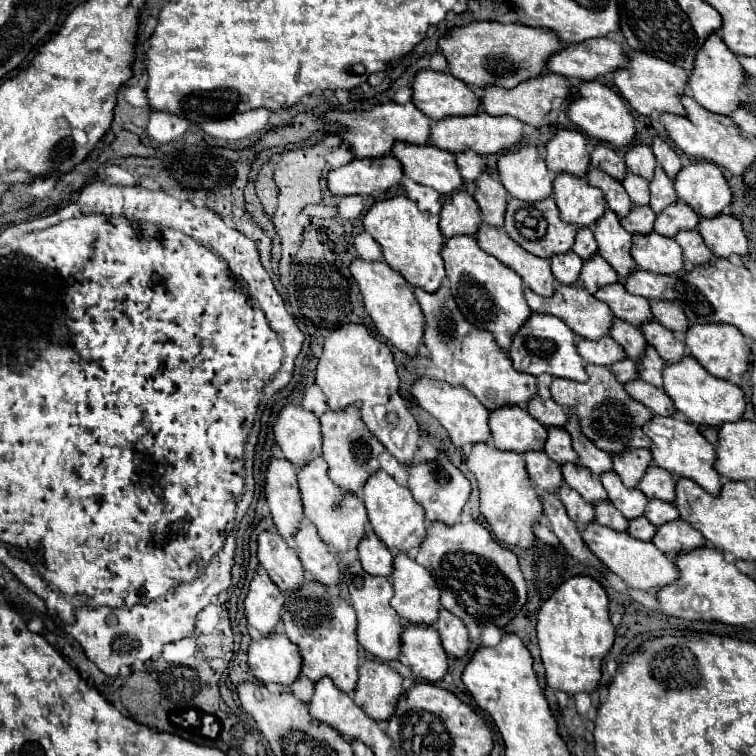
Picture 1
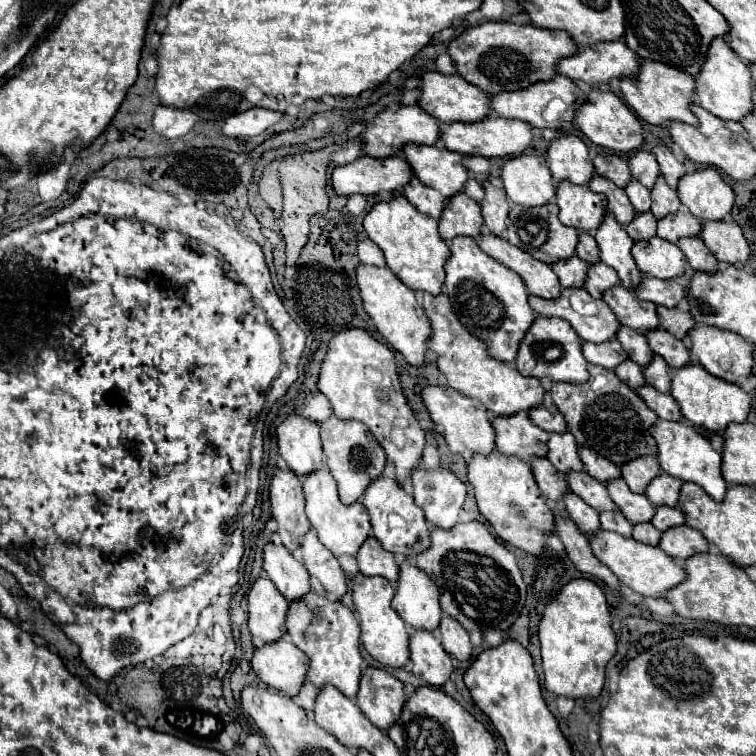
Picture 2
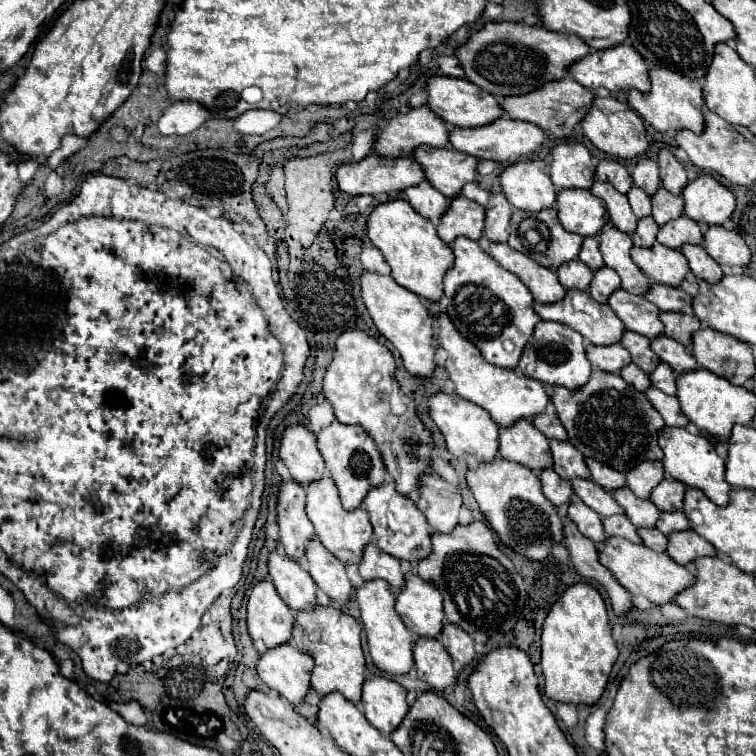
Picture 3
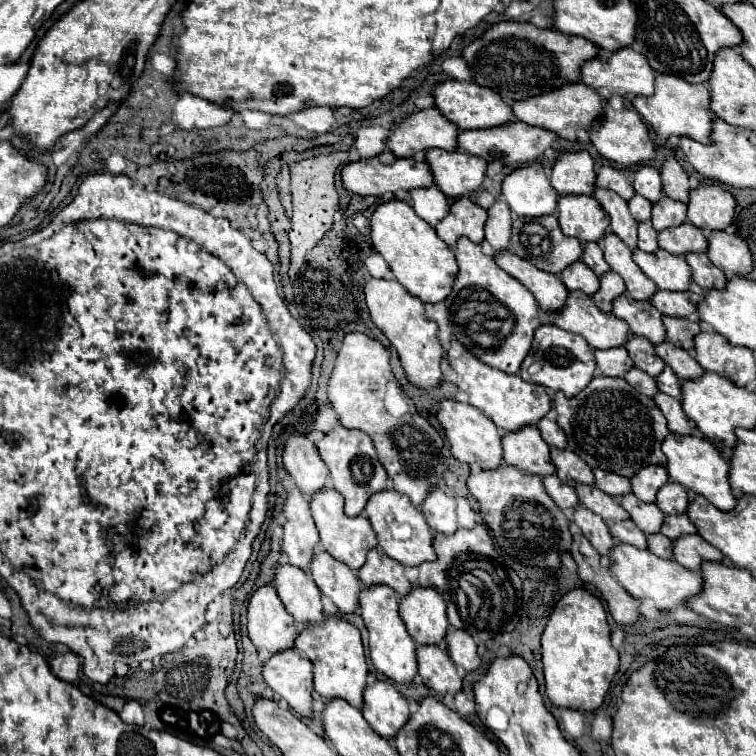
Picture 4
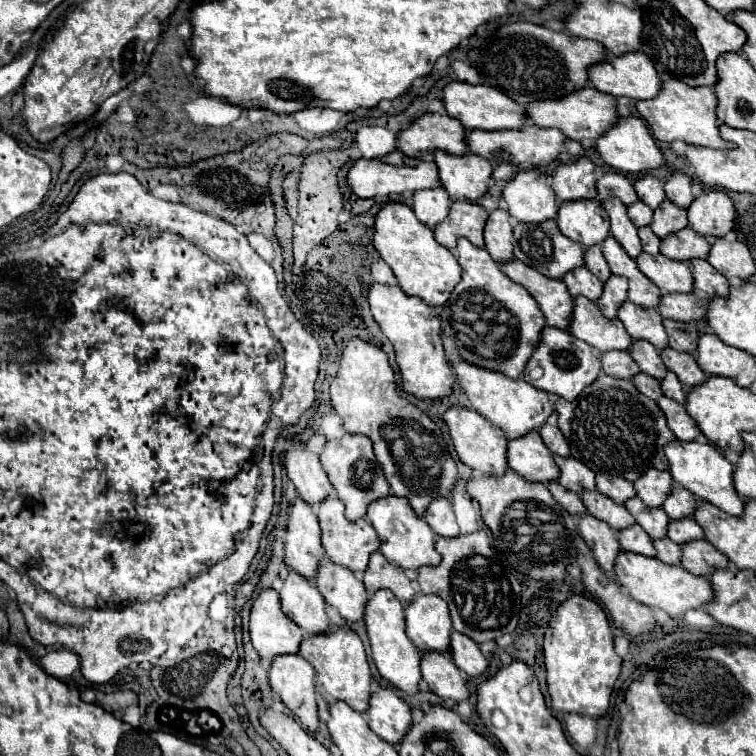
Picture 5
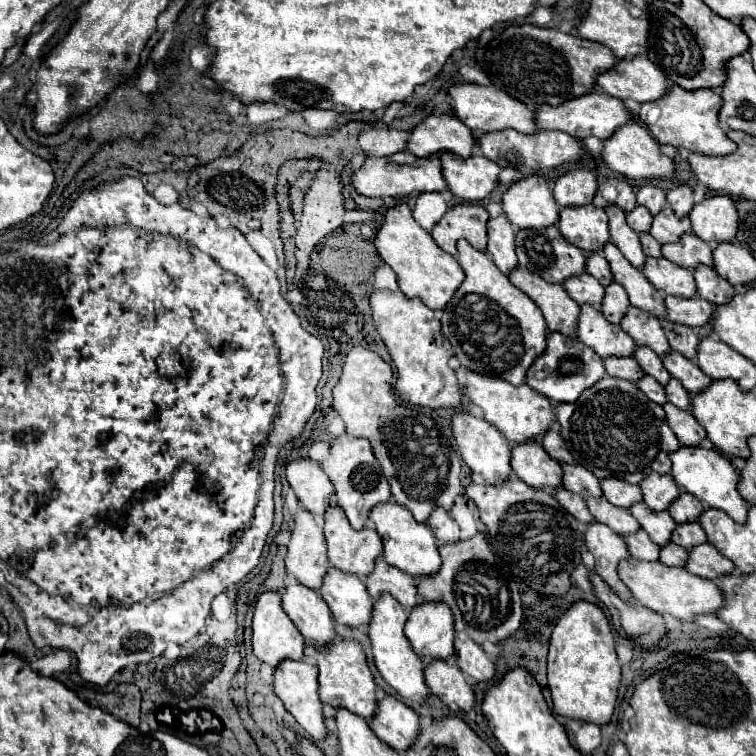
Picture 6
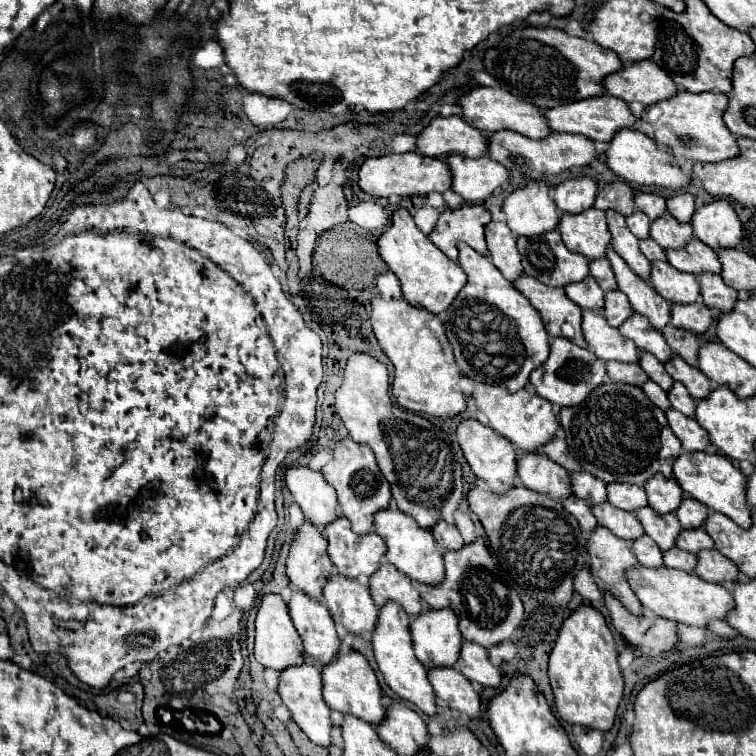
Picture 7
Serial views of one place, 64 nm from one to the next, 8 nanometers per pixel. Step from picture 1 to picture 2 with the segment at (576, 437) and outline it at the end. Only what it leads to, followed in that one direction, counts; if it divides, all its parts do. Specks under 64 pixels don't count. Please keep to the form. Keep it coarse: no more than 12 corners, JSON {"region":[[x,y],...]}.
{"region":[[578,446],[584,470],[604,482],[620,468],[598,452]]}

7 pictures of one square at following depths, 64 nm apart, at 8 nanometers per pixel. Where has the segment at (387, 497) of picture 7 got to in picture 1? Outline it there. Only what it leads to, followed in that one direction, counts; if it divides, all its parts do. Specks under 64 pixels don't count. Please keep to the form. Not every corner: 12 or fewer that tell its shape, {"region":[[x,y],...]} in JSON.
{"region":[[356,404],[320,416],[322,456],[340,488],[358,492],[382,442]]}

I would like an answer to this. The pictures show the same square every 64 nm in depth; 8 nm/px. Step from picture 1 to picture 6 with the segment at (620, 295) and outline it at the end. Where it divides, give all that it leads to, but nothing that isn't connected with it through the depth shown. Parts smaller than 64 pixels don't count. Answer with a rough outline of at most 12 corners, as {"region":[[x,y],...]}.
{"region":[[630,306],[620,326],[658,356],[670,350],[660,318]]}

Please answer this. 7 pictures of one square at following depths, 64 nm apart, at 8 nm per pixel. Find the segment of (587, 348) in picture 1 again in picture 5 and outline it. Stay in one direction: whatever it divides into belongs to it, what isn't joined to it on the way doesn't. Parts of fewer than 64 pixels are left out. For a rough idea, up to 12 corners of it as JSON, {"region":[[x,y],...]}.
{"region":[[628,352],[602,354],[602,372],[614,378],[630,378],[640,372]]}

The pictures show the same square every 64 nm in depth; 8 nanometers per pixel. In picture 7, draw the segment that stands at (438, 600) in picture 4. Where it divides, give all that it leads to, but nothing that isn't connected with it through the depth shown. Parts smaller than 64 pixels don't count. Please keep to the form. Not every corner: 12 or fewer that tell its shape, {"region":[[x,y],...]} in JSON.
{"region":[[450,608],[420,612],[410,622],[424,666],[454,666],[462,634]]}

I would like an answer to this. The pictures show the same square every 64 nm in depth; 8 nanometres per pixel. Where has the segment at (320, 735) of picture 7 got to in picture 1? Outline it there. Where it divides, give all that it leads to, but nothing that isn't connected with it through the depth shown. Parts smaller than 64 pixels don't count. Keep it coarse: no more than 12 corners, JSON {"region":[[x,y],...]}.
{"region":[[286,634],[252,640],[248,666],[262,682],[288,686],[300,650]]}

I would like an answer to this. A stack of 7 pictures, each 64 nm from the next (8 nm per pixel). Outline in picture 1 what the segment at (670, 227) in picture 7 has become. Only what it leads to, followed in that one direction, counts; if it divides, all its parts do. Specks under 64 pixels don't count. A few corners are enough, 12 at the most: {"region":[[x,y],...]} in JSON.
{"region":[[656,164],[650,208],[660,214],[676,202],[672,180]]}

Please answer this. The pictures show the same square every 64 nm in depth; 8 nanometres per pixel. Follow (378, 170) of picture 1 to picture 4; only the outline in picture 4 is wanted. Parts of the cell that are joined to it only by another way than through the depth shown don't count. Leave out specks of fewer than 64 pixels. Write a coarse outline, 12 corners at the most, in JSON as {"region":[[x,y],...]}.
{"region":[[390,152],[346,164],[344,188],[358,196],[434,184],[424,160]]}

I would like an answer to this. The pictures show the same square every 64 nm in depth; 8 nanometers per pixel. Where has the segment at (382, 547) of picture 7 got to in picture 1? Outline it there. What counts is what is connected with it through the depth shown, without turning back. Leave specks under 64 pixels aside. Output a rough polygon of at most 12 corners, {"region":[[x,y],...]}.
{"region":[[318,456],[298,468],[304,516],[336,552],[366,534],[364,502]]}

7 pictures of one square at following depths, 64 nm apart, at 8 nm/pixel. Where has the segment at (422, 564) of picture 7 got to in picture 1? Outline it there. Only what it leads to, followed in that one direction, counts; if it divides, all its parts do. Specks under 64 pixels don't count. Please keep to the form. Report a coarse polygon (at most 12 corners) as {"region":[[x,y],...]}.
{"region":[[386,470],[362,500],[378,538],[396,552],[426,536],[424,508]]}

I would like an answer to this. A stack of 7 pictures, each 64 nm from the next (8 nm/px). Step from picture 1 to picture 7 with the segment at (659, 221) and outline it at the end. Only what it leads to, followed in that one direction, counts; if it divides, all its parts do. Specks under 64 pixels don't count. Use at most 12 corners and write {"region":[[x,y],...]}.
{"region":[[698,238],[664,250],[668,262],[690,274],[720,272],[716,250]]}

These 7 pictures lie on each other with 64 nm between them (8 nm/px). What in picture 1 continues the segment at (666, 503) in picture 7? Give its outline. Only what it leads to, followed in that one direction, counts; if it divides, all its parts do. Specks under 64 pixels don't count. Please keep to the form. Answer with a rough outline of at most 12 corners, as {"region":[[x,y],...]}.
{"region":[[646,448],[612,454],[614,472],[634,488],[650,466]]}

